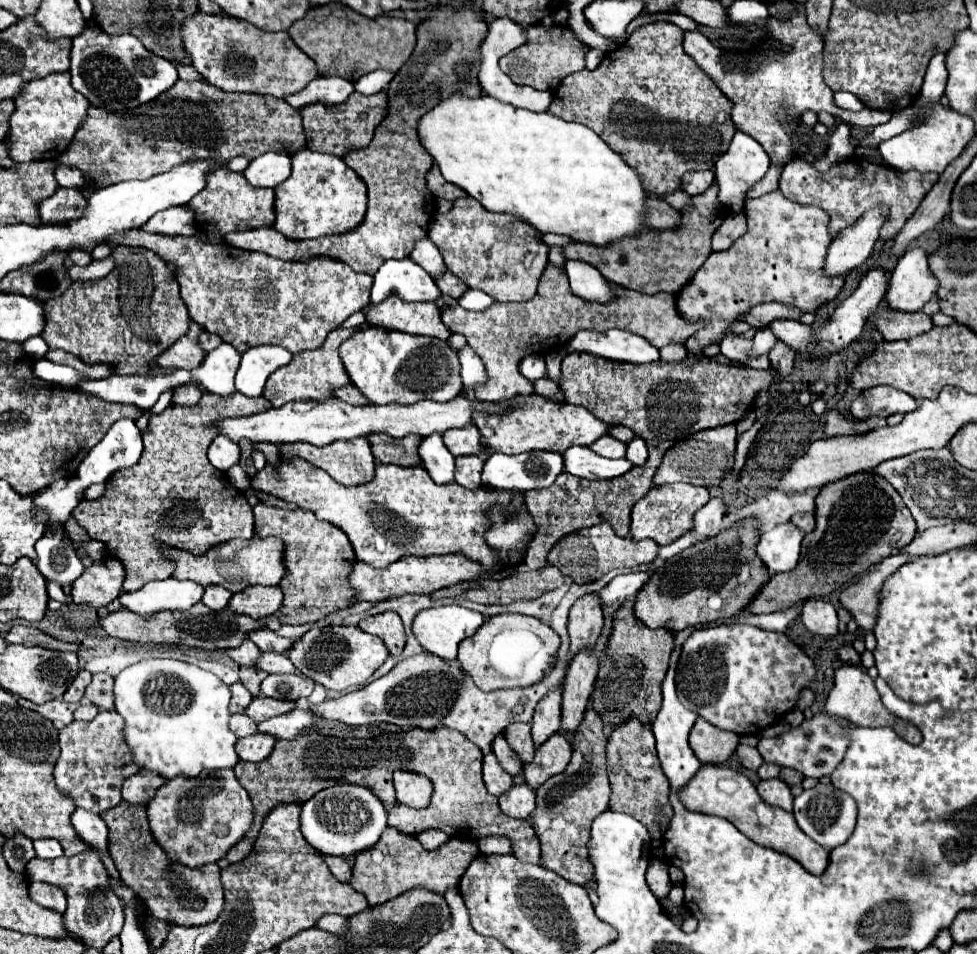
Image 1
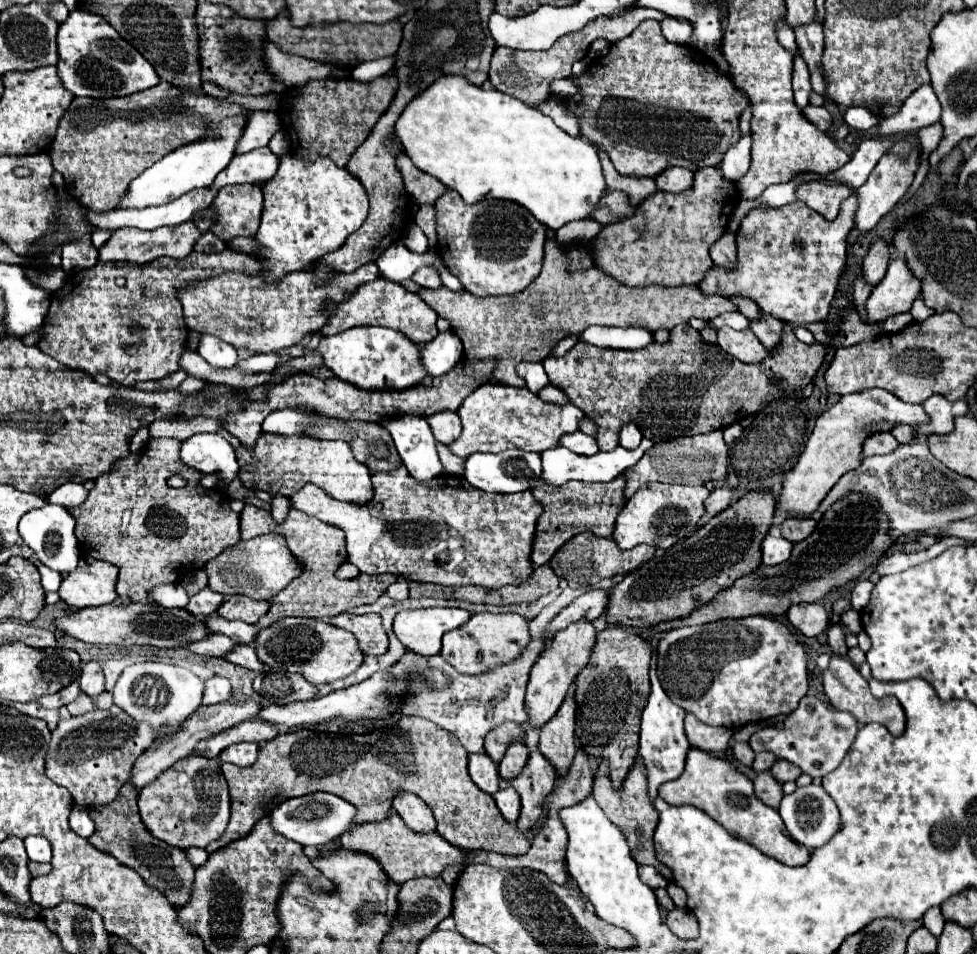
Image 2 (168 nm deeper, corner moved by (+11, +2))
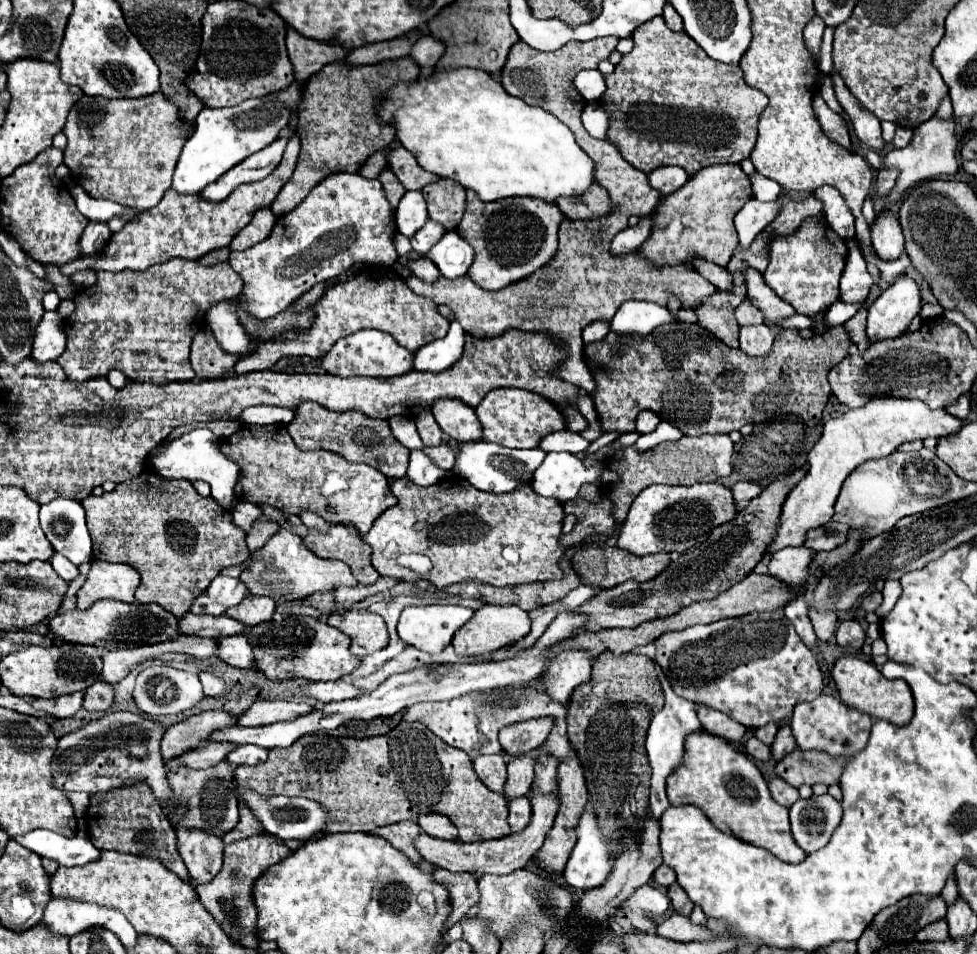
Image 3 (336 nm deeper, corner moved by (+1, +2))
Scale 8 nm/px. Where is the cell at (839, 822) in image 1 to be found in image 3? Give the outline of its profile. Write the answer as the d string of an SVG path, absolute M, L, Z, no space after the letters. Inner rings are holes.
M830 794L800 798L790 808L792 836L796 844L810 852L824 848L842 820L842 804Z

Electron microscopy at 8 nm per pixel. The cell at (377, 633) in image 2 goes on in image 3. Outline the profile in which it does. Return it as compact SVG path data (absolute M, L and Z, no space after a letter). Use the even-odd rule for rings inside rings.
M350 610L344 614L332 614L326 622L352 638L352 652L356 656L368 656L388 646L386 622L378 614Z

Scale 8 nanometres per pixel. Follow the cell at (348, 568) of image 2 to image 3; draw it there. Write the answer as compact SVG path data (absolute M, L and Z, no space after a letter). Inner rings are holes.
M280 530L276 532L266 546L252 552L250 566L242 570L240 580L246 584L250 594L270 596L274 602L290 602L302 596L310 596L322 590L334 590L338 586L356 586L358 580L350 568L340 560L322 560L302 546L300 536Z

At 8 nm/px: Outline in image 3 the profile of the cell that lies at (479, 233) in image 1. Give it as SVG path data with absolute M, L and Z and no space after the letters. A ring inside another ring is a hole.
M466 190L466 212L456 232L474 248L474 262L468 270L470 280L484 290L502 290L540 270L550 262L550 258L554 258L558 250L558 228L562 220L564 214L558 206L542 202L538 198L502 198L496 202L482 202L472 190Z

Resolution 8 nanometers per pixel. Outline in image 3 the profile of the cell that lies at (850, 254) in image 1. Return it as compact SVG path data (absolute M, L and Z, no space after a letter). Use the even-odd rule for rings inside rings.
M930 118L924 124L920 124L914 130L914 138L910 142L910 146L902 148L902 150L890 150L884 156L884 168L896 168L898 170L898 178L896 184L892 188L892 192L886 196L886 210L890 210L896 202L902 200L902 196L908 192L908 188L916 186L922 180L928 178L936 178L942 174L956 174L958 172L958 162L956 162L956 146L958 146L958 136L954 132L956 124L954 118L950 122L938 122L938 118Z

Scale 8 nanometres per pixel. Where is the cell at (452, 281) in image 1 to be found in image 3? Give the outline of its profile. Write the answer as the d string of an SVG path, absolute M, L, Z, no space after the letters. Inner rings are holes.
M418 258L414 262L408 262L408 266L410 266L412 274L418 276L422 282L430 282L432 284L432 282L436 282L440 278L440 270L426 258Z

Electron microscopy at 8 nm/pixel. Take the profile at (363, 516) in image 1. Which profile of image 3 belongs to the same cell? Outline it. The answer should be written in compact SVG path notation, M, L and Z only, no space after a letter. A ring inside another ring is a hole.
M404 476L394 480L390 484L390 490L398 498L398 504L380 514L366 534L360 534L360 538L372 548L372 566L380 576L398 578L404 582L416 582L424 578L438 590L464 580L478 580L490 586L516 586L524 582L546 582L562 578L558 560L562 558L564 550L558 538L562 534L564 510L558 500L536 494L532 486L520 486L518 490L508 494L486 494L470 486L470 482L460 476L448 476L446 480L426 488L416 486ZM410 552L426 554L432 560L432 570L426 574L418 574L406 566L400 566L396 560L398 554Z

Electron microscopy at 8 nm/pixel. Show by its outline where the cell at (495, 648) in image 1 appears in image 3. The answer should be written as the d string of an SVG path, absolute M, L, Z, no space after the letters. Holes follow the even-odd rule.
M484 604L480 610L474 612L474 618L458 630L452 638L452 646L458 656L484 656L492 654L500 648L506 648L518 640L522 640L530 632L530 618L528 612L522 612L518 606L494 606Z

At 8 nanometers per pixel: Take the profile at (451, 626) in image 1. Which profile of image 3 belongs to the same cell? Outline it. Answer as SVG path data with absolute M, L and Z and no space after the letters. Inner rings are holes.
M410 606L400 614L398 636L428 654L440 654L474 610L464 606Z

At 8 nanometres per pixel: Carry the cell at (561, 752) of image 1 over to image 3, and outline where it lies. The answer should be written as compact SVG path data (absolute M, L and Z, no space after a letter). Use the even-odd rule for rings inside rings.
M536 786L530 792L530 802L532 802L532 820L530 824L516 834L510 834L506 838L500 840L486 840L486 842L476 842L476 844L462 844L462 842L452 842L452 840L438 840L432 838L428 834L422 834L416 842L418 852L432 864L436 864L438 868L446 868L446 870L454 870L454 872L474 872L474 874L510 874L514 870L520 870L526 866L526 862L542 848L546 836L550 834L552 826L554 826L554 818L558 814L558 790L552 790L548 794L540 792Z

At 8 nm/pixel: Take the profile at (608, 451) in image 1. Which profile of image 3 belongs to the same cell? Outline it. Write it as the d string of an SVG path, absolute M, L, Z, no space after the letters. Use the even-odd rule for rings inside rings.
M562 430L558 434L548 434L546 438L542 438L542 446L540 448L548 450L548 452L572 452L572 454L580 454L580 452L586 452L590 444L592 442L582 438L578 432Z

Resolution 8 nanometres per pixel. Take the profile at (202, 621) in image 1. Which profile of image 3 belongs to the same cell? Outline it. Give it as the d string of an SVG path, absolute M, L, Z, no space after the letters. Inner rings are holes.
M102 600L96 602L92 608L88 608L86 612L70 610L64 614L56 614L50 620L50 630L54 632L54 636L60 636L68 642L104 646L108 650L114 650L114 648L136 648L136 646L172 640L182 634L178 622L180 622L178 616L170 614L158 604L138 604L138 602L126 604L126 602Z

